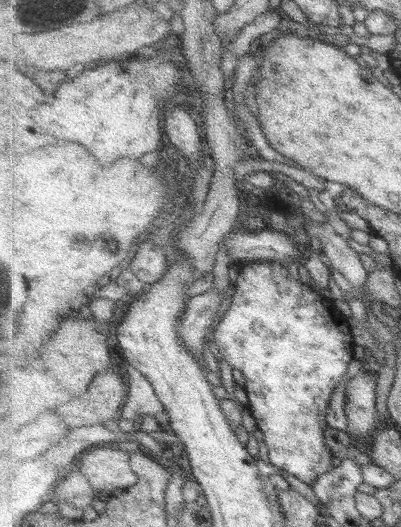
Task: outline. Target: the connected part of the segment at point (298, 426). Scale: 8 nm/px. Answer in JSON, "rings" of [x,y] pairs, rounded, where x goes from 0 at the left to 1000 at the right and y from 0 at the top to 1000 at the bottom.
{"rings":[[[633,497],[626,501],[608,501],[586,541],[589,552],[584,552],[576,564],[571,584],[561,590],[559,602],[534,617],[531,647],[539,651],[551,670],[549,683],[574,694],[574,700],[581,698],[599,706],[608,704],[603,712],[611,715],[608,740],[618,750],[618,776],[633,791],[641,810],[656,824],[661,843],[671,848],[668,877],[778,924],[783,915],[800,901],[835,888],[833,879],[828,879],[828,873],[835,869],[828,865],[828,858],[823,850],[818,850],[818,844],[813,844],[813,825],[808,825],[808,822],[813,822],[813,810],[818,810],[813,787],[818,787],[818,769],[823,769],[823,757],[828,757],[838,734],[848,731],[848,723],[858,719],[858,712],[863,712],[868,700],[873,700],[873,689],[883,683],[883,662],[878,660],[878,643],[883,643],[883,639],[878,639],[878,632],[873,630],[875,617],[870,615],[870,607],[853,600],[853,594],[833,583],[830,565],[813,567],[813,564],[805,564],[798,556],[778,552],[771,539],[758,541],[753,533],[733,529],[733,526],[723,522],[723,514],[718,514],[703,499]]]}

